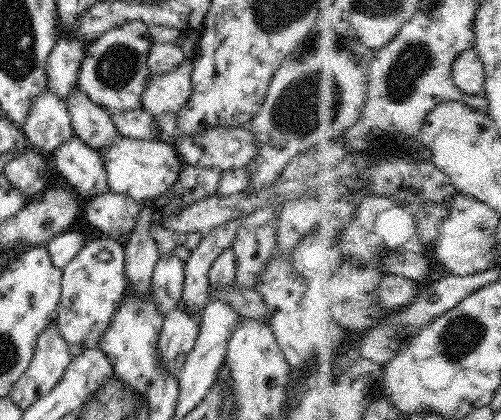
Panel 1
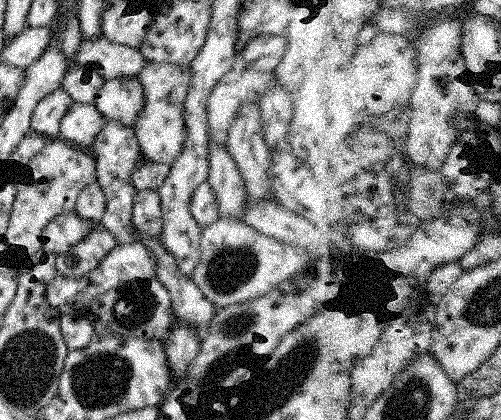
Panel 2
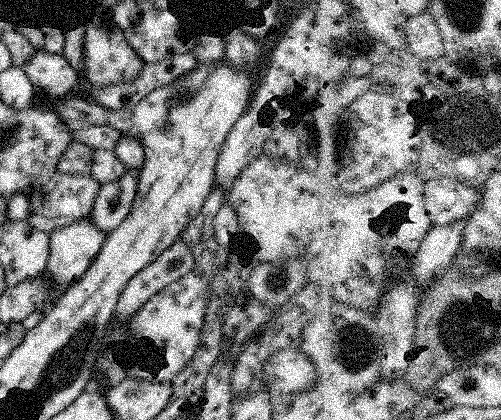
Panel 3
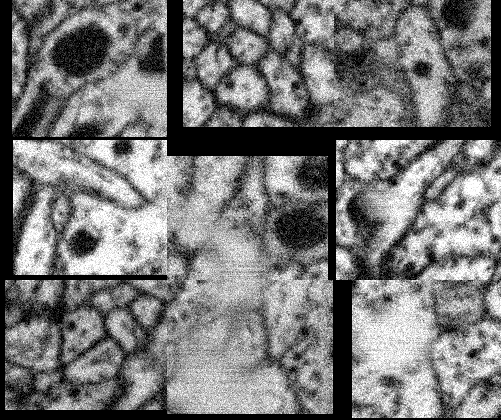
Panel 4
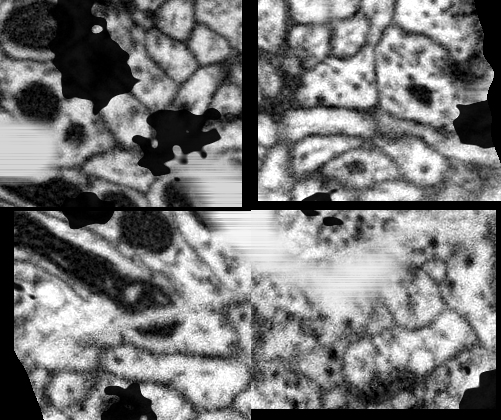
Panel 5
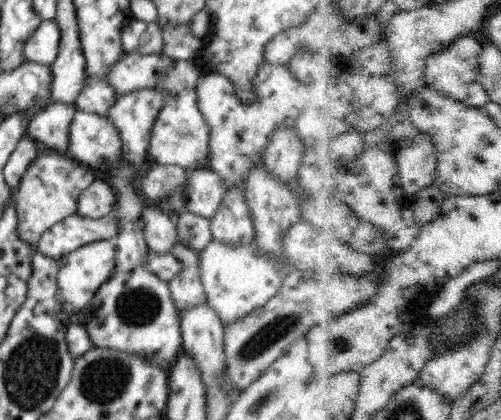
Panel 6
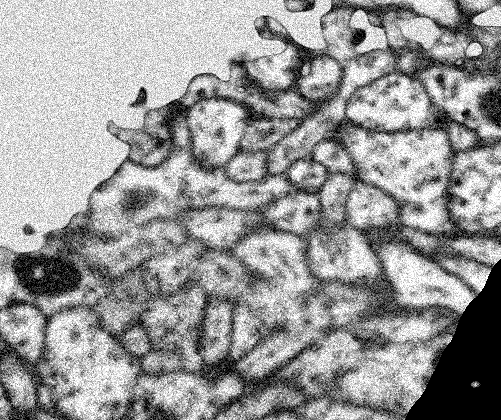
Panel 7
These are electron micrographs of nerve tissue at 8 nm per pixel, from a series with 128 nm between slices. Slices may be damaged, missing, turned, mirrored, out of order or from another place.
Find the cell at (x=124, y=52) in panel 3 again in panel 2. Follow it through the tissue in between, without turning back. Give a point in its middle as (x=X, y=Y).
(x=161, y=131)

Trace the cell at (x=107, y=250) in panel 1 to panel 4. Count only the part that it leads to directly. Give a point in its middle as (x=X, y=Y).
(x=103, y=361)

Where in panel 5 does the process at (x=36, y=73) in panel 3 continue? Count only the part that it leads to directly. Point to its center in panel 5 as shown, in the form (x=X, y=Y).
(x=307, y=5)

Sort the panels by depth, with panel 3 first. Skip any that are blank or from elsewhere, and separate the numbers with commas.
3, 4, 5, 2, 6, 7, 1

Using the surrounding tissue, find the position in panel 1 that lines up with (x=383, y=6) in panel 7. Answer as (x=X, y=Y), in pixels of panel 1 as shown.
(x=7, y=222)

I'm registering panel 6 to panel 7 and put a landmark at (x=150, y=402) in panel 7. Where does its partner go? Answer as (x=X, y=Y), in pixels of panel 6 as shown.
(x=467, y=221)

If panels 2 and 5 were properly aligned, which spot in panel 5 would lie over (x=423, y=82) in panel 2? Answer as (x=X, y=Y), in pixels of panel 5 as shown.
(x=412, y=334)

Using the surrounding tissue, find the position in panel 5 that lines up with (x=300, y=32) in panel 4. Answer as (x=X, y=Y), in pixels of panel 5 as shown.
(x=384, y=30)

